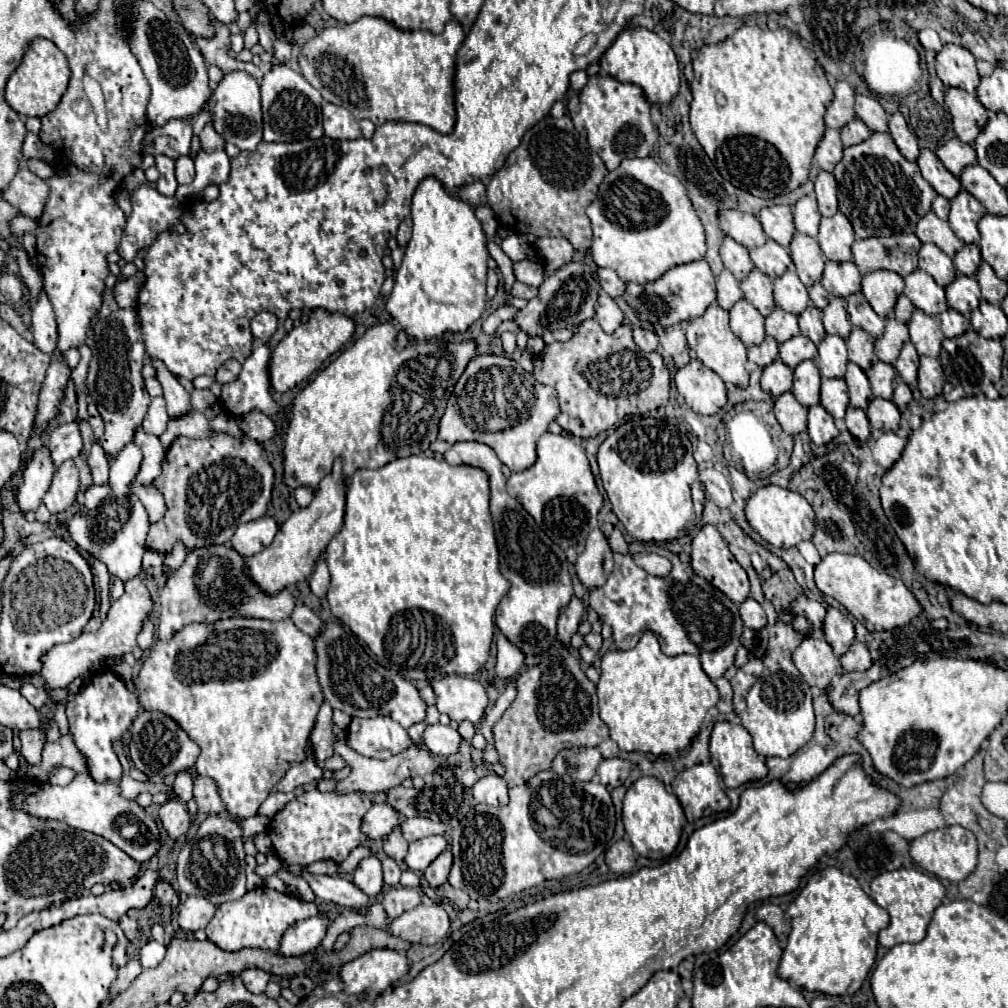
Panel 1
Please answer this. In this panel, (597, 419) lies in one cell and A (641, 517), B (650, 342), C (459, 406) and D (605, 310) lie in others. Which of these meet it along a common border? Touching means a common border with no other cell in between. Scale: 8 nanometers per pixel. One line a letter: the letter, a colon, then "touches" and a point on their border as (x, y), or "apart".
A: touches (629, 418)
B: touches (637, 345)
C: touches (553, 389)
D: touches (606, 331)

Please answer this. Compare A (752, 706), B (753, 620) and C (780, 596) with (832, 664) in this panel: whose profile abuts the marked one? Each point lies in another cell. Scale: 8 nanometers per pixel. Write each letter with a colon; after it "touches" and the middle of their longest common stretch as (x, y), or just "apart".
A: touches (797, 668)
B: apart
C: apart

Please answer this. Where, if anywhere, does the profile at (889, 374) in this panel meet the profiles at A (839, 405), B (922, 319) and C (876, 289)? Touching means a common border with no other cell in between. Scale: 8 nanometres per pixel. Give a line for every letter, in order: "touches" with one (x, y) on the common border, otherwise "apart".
A: apart
B: apart
C: apart

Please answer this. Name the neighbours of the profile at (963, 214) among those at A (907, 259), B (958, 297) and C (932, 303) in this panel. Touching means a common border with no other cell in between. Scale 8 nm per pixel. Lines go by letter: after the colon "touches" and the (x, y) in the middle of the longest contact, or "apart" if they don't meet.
A: apart
B: apart
C: apart

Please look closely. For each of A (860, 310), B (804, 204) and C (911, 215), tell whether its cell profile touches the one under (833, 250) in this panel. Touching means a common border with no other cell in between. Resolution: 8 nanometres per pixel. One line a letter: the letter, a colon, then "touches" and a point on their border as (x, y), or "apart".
A: apart
B: touches (818, 227)
C: touches (849, 221)

